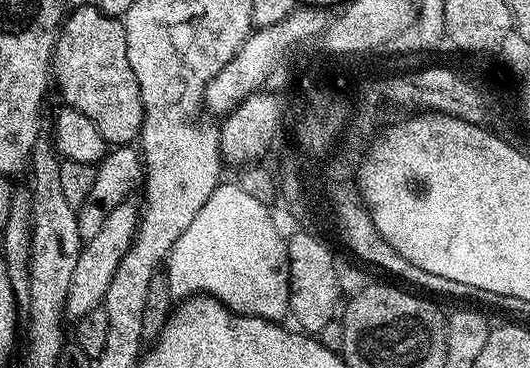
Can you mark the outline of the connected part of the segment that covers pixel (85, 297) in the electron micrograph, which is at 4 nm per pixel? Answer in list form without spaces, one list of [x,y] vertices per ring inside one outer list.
[[[125,200],[120,206],[113,208],[113,212],[109,212],[105,224],[101,224],[97,235],[84,245],[79,254],[77,267],[74,269],[69,296],[66,297],[66,315],[70,319],[81,319],[88,312],[98,309],[106,297],[108,286],[112,282],[121,260],[126,256],[128,248],[134,245],[140,219],[140,211],[138,209],[135,211],[130,206],[130,201]]]

